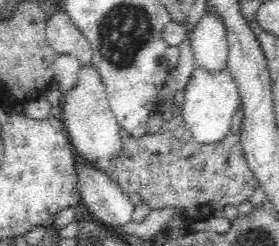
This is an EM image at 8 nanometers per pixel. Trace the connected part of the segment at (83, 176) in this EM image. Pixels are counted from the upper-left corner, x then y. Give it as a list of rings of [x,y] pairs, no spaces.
[[[78,161],[78,183],[82,205],[92,213],[92,217],[110,229],[116,229],[130,223],[134,219],[134,203],[122,191],[104,167],[92,167]]]

